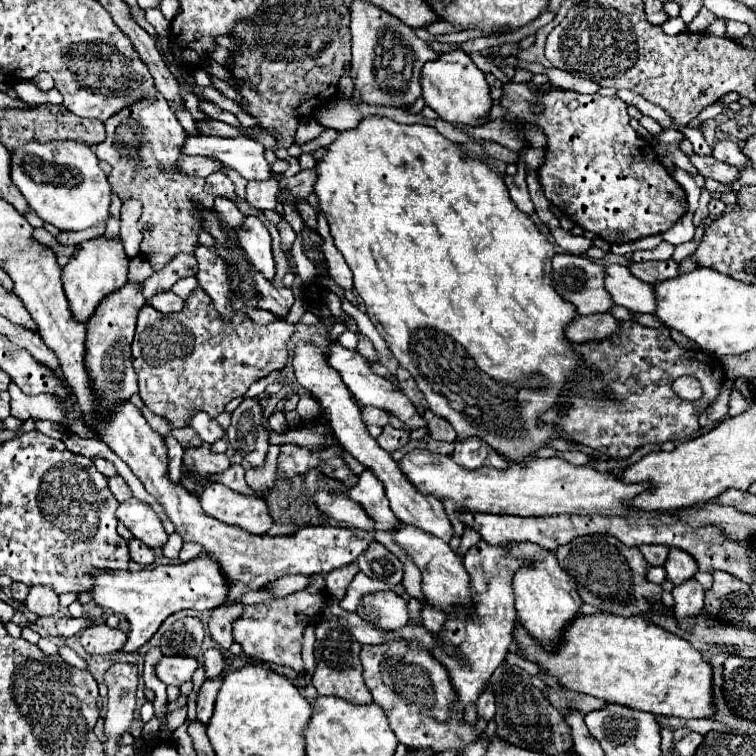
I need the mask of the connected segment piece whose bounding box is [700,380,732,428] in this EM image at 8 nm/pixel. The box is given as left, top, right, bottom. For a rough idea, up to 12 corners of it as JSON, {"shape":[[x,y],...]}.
{"shape":[[732,382],[724,384],[720,398],[700,414],[700,426],[712,426],[726,418]]}

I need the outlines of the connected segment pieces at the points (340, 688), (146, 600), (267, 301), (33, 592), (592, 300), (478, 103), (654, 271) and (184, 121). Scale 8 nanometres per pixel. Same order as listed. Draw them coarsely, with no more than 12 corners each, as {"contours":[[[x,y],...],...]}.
{"contours":[[[360,642],[316,644],[312,684],[322,696],[364,704]],[[206,554],[94,570],[92,600],[132,624],[134,652],[174,612],[224,602]],[[258,270],[260,308],[284,318],[294,304],[292,290],[272,286]],[[32,586],[24,606],[46,618],[58,612],[58,596],[46,586]],[[588,256],[552,258],[556,290],[578,314],[610,312],[604,266]],[[460,50],[422,68],[426,104],[446,122],[482,126],[484,72]],[[632,262],[630,274],[658,284],[678,276],[678,264]],[[177,108],[175,116],[188,136],[199,136],[188,109]]]}

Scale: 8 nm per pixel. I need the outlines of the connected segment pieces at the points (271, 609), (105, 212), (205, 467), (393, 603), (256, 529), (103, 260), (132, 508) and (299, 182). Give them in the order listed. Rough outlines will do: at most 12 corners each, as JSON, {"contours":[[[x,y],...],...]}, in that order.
{"contours":[[[324,576],[246,606],[234,640],[246,656],[302,672],[298,614],[320,608]],[[28,142],[12,180],[60,230],[110,220],[111,186],[94,150]],[[206,442],[184,448],[180,484],[188,492],[230,468]],[[394,592],[360,600],[356,614],[380,630],[400,630],[410,616]],[[218,482],[200,494],[206,516],[266,534],[264,498],[238,494]],[[120,238],[82,242],[62,270],[72,318],[86,324],[126,284]],[[130,498],[116,516],[134,538],[156,548],[168,542],[160,516]],[[316,168],[302,170],[292,178],[282,178],[280,188],[290,194],[280,194],[280,202],[308,198],[318,180]]]}

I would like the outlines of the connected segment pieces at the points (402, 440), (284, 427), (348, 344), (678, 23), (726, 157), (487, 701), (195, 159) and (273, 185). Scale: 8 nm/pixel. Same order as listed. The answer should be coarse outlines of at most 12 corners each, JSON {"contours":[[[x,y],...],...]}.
{"contours":[[[384,426],[376,440],[384,450],[402,448],[408,430]],[[274,412],[268,424],[276,434],[290,430],[284,412]],[[347,329],[337,341],[349,350],[358,346],[357,334]],[[680,16],[669,18],[663,31],[676,35],[685,31],[686,24]],[[720,140],[712,156],[736,168],[744,168],[748,158],[732,140]],[[490,690],[478,698],[478,716],[486,722],[494,718],[494,698]],[[184,156],[180,168],[190,176],[226,172],[216,158]],[[250,180],[246,200],[258,210],[278,204],[278,180]]]}

